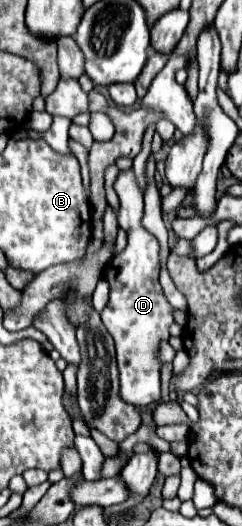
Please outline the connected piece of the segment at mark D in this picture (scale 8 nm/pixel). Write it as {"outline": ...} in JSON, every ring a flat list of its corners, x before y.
{"outline":[[124,171,114,183,114,191,120,197,118,225,128,235,126,249,116,255,104,269,104,279,110,283,110,301,102,311,102,323,116,343,116,359,120,371,120,393,126,403,146,407,160,401,160,363,156,361,160,339,168,339,168,327,172,325,172,307,166,301,158,283,158,239,144,229,142,215,142,191,136,185,134,173]]}

